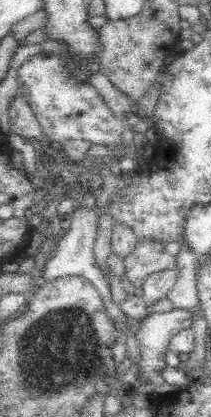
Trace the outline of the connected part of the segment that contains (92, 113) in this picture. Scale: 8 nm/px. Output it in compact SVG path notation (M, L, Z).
M43 51L33 55L19 67L17 78L18 92L27 100L48 139L57 143L64 139L84 139L90 141L91 144L99 143L105 146L121 141L125 131L122 123L112 116L93 86L81 86L79 82L65 78L64 64L56 54Z

